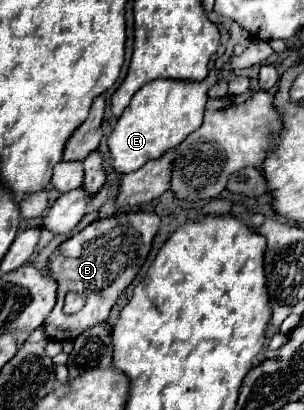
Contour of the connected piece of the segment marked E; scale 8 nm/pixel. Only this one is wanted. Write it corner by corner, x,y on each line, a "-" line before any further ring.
211,70
209,76
201,82
181,82
181,80
155,80
143,86
125,108
123,116
117,120
111,136
109,150
113,156
113,166
117,172
135,172
145,162
163,156
169,148
181,144
193,130
199,128
203,120
203,108
207,102
207,92
219,80
217,70

